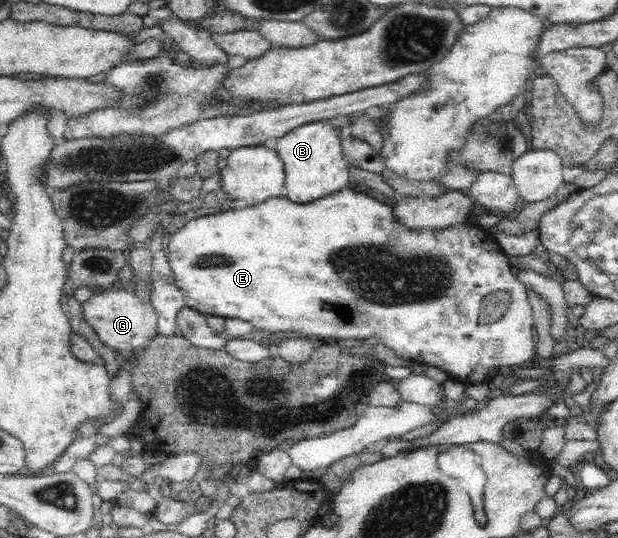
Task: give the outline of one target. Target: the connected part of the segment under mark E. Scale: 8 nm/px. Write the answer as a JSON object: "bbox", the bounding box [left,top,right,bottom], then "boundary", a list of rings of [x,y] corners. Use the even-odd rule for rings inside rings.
{"bbox":[167,185,535,387],"boundary":[[[352,185],[344,187],[340,192],[332,193],[326,198],[310,202],[308,204],[296,204],[290,202],[284,195],[275,197],[259,206],[245,207],[241,209],[228,209],[211,215],[196,217],[186,224],[170,238],[167,260],[171,269],[172,278],[179,292],[184,296],[185,305],[205,316],[220,316],[224,318],[241,318],[252,323],[256,334],[270,330],[270,332],[286,332],[294,338],[336,339],[362,343],[365,339],[374,338],[375,342],[382,343],[388,350],[392,350],[398,358],[424,364],[432,368],[439,368],[448,374],[451,381],[458,382],[466,387],[487,384],[492,380],[493,375],[506,372],[518,367],[526,360],[535,360],[535,347],[532,341],[533,314],[528,297],[526,297],[525,286],[512,274],[511,261],[502,248],[497,244],[495,236],[490,230],[484,230],[479,224],[465,220],[460,224],[450,225],[448,228],[434,229],[422,228],[412,229],[402,224],[394,213],[394,207],[372,198],[363,192],[356,190]],[[494,288],[504,288],[512,296],[506,314],[490,324],[480,324],[480,304],[482,300],[494,292]]]}

